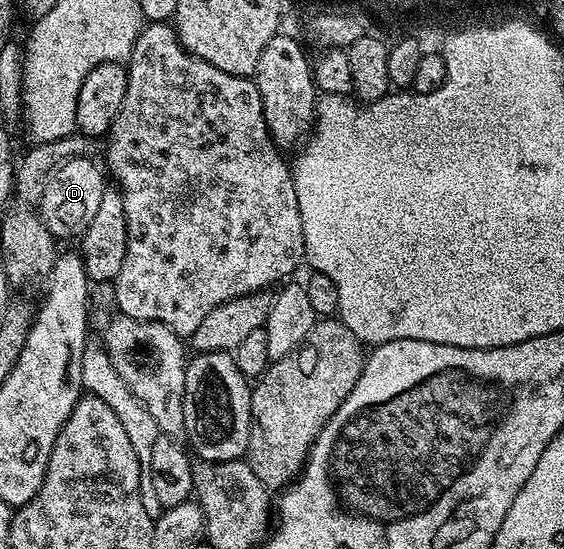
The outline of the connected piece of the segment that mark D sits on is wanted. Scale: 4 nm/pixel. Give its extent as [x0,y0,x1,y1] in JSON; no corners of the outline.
[39,158,107,240]

